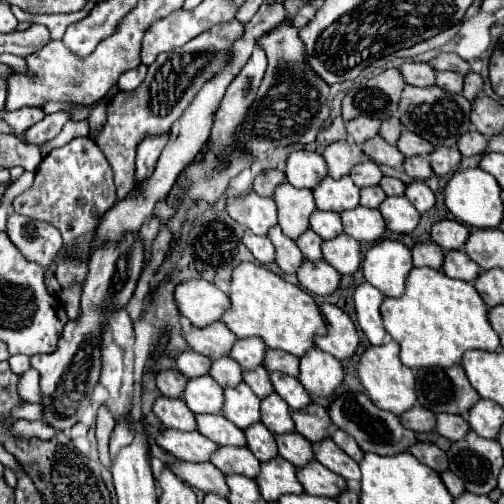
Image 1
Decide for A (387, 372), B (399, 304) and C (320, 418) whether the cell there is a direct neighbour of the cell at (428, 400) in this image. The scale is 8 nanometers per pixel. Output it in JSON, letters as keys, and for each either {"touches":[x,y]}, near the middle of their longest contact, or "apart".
{"A":{"touches":[414,386]},"B":{"touches":[437,366]},"C":"apart"}

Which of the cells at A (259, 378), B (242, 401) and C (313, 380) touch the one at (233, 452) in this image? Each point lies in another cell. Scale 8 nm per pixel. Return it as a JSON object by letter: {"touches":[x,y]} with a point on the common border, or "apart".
{"A":"apart","B":"apart","C":"apart"}

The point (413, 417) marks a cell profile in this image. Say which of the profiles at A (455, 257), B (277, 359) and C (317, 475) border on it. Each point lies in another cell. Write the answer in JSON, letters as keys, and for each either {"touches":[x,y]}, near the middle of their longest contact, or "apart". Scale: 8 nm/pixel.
{"A":"apart","B":"apart","C":"apart"}

